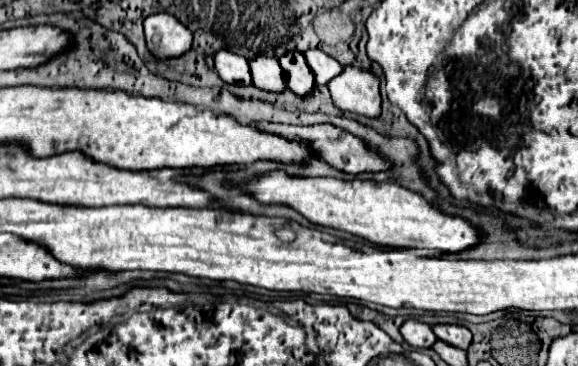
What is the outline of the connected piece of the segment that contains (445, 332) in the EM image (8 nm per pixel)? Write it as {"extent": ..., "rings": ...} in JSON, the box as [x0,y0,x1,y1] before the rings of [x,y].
{"extent":[432,324,472,350],"rings":[[[436,324],[432,326],[434,334],[438,336],[438,340],[450,344],[450,346],[456,346],[460,350],[468,350],[470,342],[472,342],[472,334],[470,330],[462,328],[462,326],[450,326],[450,324]]]}

